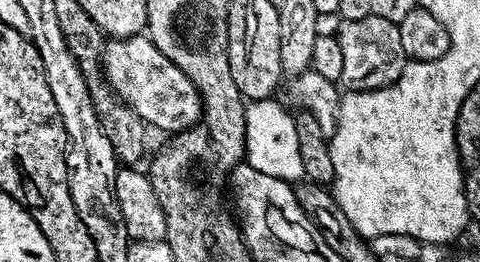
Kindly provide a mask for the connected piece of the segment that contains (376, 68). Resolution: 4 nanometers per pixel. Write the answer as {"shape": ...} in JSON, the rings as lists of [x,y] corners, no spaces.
{"shape":[[[368,16],[364,20],[343,21],[342,27],[336,30],[336,37],[340,44],[340,53],[344,56],[344,72],[340,82],[343,87],[350,90],[379,90],[385,86],[392,85],[407,64],[407,56],[400,44],[400,32],[397,22],[389,22],[380,16]]]}

